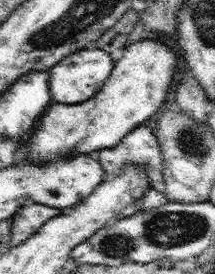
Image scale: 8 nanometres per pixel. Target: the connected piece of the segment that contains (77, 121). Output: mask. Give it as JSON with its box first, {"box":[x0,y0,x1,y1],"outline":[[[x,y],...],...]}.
{"box":[27,40,181,166],"outline":[[[143,40],[126,46],[101,90],[89,100],[63,104],[52,102],[41,115],[39,126],[27,141],[27,162],[36,166],[67,160],[75,154],[90,154],[117,146],[134,128],[152,119],[168,93],[181,59],[173,48],[159,40]]]}

